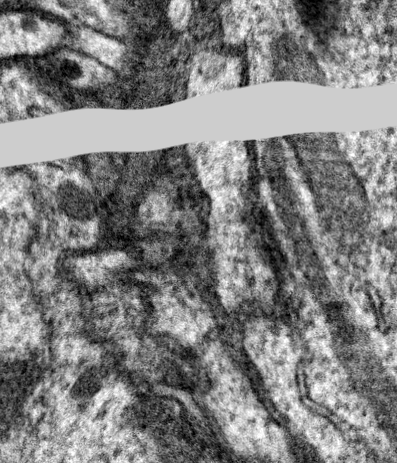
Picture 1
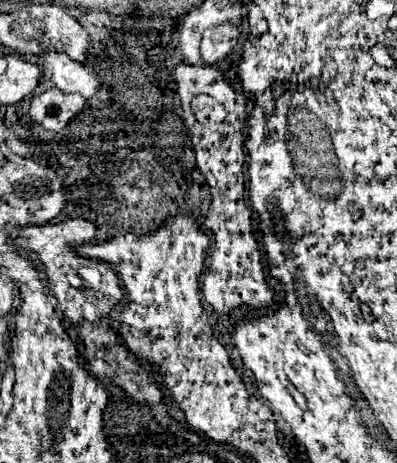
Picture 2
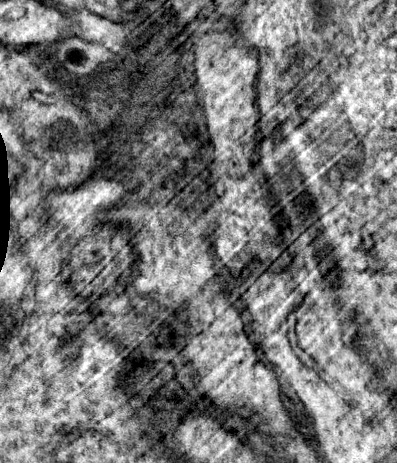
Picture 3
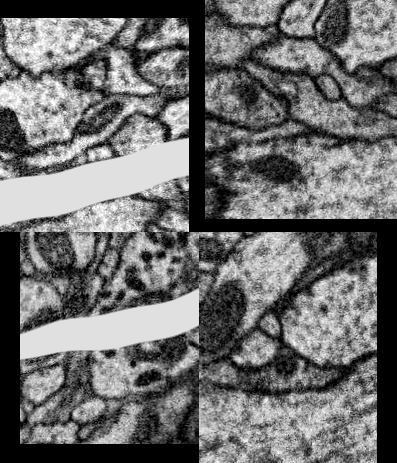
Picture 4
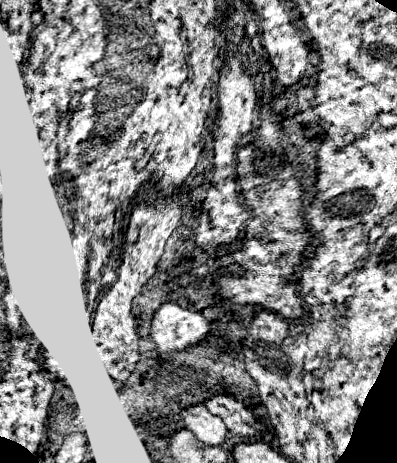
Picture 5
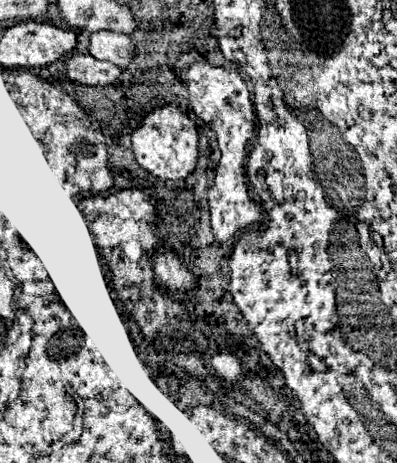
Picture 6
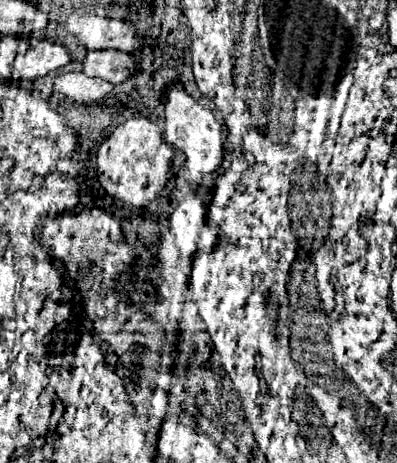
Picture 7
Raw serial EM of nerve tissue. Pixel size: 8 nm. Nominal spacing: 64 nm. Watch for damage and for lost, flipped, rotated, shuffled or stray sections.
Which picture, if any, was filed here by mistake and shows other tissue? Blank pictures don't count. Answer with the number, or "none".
4

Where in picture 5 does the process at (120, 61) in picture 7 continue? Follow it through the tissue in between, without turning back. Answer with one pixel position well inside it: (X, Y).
(208, 427)

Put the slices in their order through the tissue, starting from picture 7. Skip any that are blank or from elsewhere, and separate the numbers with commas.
7, 6, 5, 1, 3, 2

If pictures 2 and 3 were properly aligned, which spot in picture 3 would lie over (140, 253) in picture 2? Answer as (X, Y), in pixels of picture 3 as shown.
(150, 209)

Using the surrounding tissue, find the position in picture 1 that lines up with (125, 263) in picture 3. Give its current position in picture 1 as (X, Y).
(137, 311)

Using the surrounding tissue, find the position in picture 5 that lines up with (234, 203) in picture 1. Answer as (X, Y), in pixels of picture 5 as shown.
(118, 286)

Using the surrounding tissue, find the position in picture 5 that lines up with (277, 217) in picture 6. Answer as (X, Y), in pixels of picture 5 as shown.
(125, 206)

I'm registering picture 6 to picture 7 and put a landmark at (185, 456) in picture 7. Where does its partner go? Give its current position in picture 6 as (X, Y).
(225, 439)

